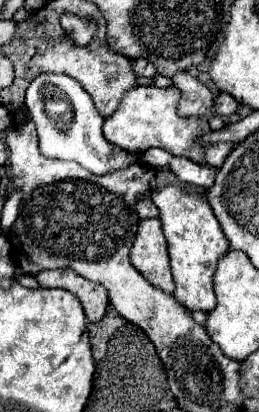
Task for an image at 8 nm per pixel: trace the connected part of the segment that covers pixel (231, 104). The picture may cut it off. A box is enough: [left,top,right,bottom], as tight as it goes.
[216,94,240,116]

